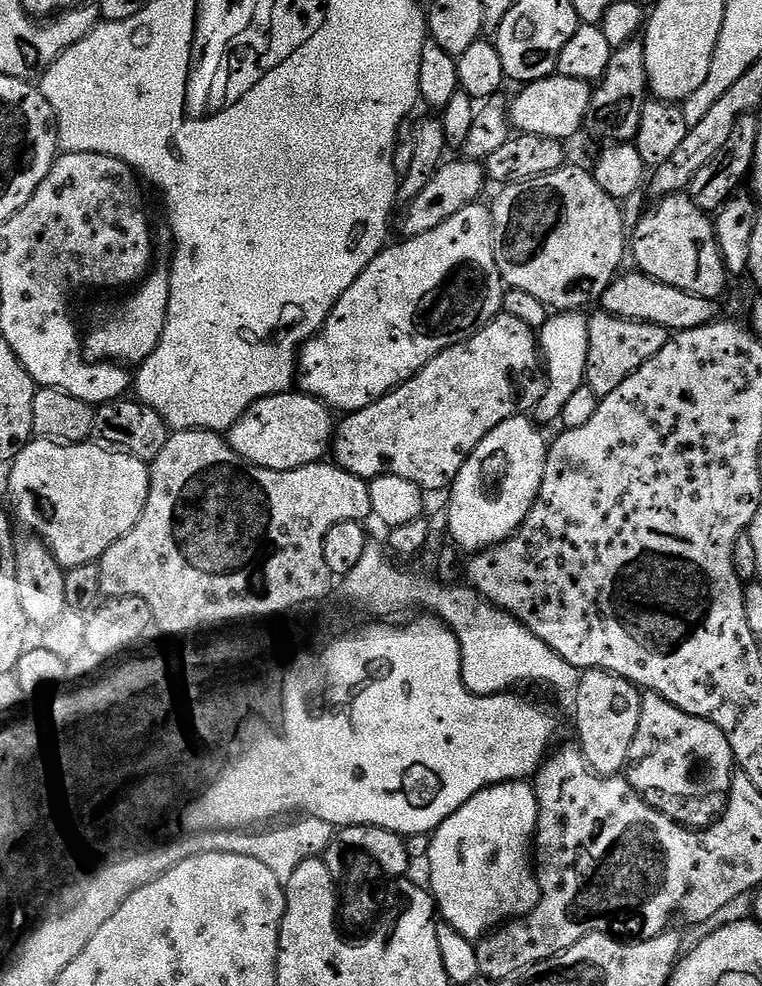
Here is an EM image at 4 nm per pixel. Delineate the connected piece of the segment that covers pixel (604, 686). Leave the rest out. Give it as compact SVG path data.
M589 668L581 671L580 684L574 693L576 699L576 732L580 735L578 747L584 753L586 762L593 772L600 776L619 776L625 771L630 754L630 746L634 746L634 734L638 734L638 718L642 718L642 692L613 672L601 668Z

